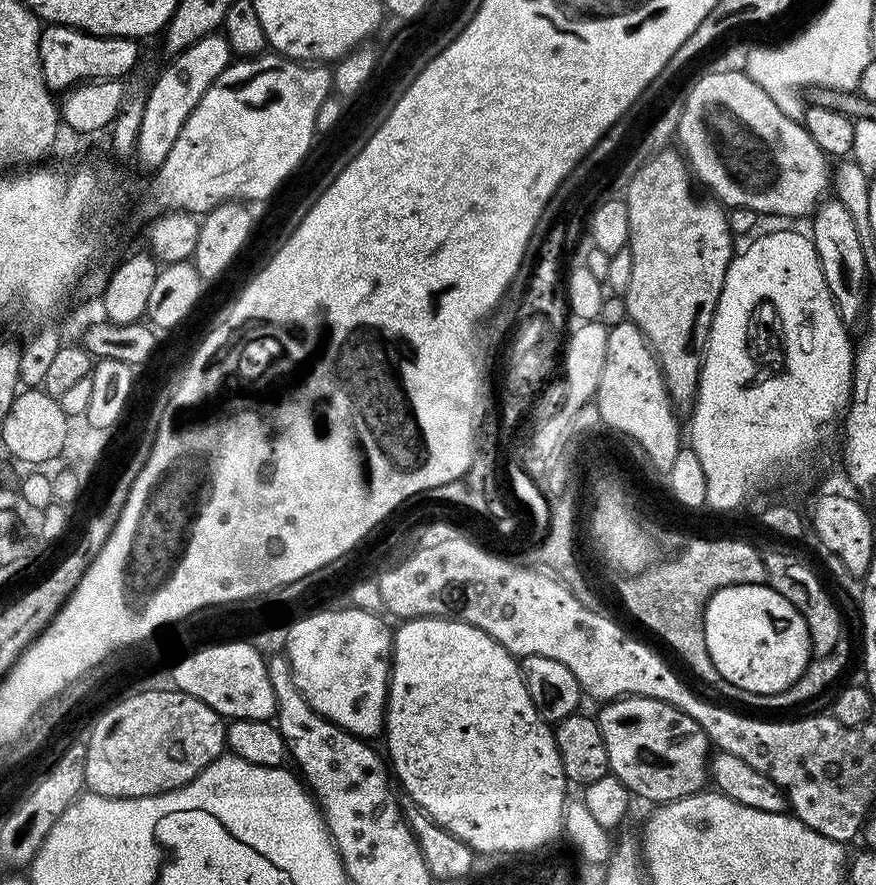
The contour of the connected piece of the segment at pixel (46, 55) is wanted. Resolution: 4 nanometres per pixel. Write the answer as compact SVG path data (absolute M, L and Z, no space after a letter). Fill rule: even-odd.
M48 24L41 31L38 42L42 78L46 78L46 86L56 94L71 90L81 82L119 80L135 69L132 67L140 56L140 48L141 45L130 38L95 36L89 32L80 32L77 28L68 28L64 24Z

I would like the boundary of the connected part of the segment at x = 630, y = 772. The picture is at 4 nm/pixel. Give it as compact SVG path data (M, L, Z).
M621 696L601 708L598 723L602 742L606 742L609 773L617 776L633 797L653 800L651 803L659 806L705 791L710 780L710 741L690 714L645 696Z

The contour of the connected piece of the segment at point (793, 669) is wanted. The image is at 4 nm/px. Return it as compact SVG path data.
M767 583L735 584L719 588L704 607L704 629L706 650L710 650L710 658L717 668L719 679L740 688L741 693L769 696L794 686L794 682L798 682L801 674L808 669L809 660L814 656L814 641L808 632L803 614Z

